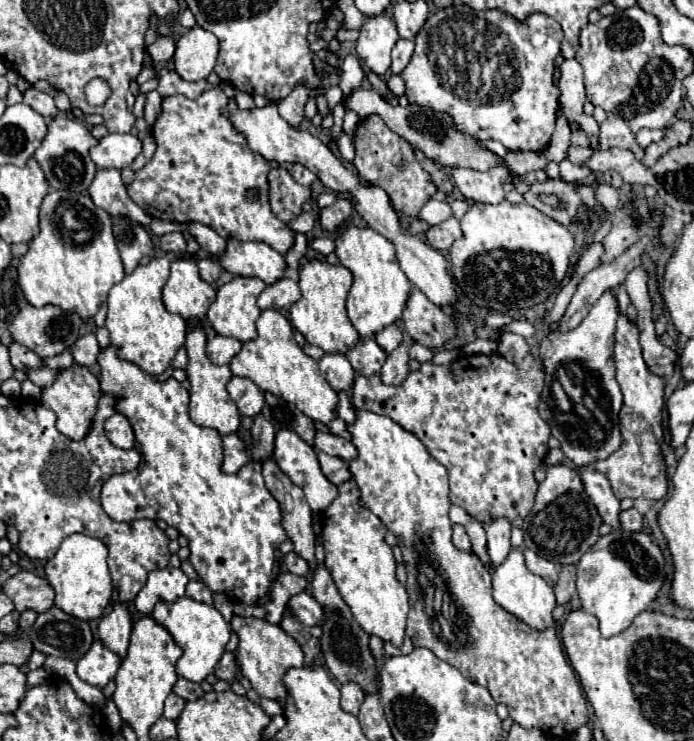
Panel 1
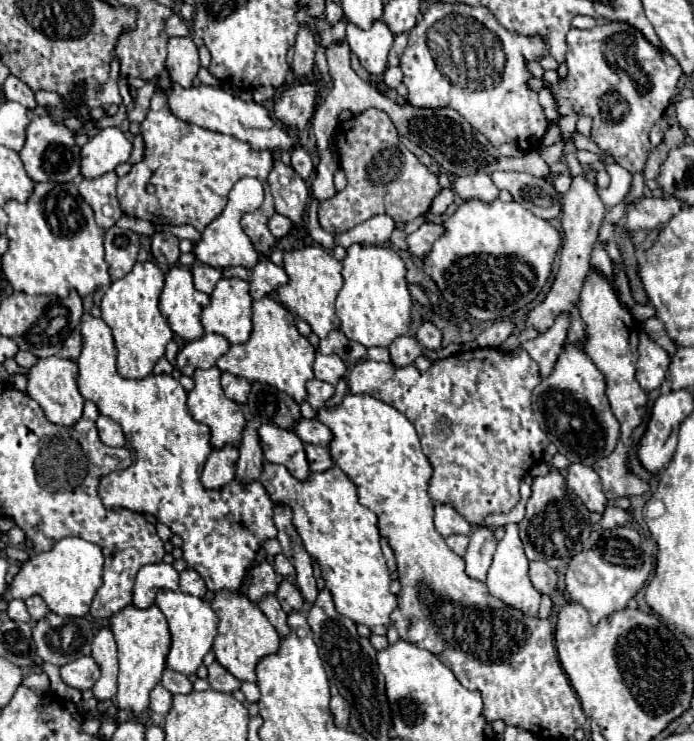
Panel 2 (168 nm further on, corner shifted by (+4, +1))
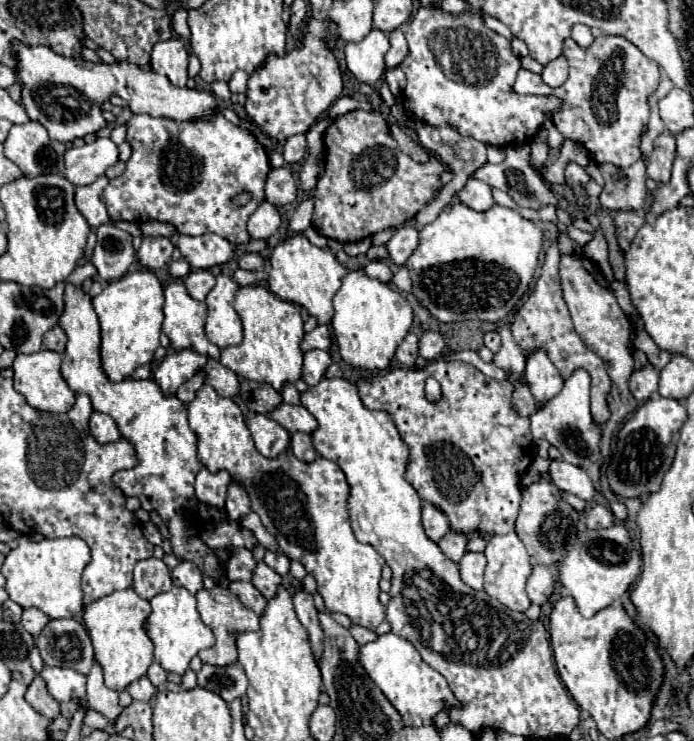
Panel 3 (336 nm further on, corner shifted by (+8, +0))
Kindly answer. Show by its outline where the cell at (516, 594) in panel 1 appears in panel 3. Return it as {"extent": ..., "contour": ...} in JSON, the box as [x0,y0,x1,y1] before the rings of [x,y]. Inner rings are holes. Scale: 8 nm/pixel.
{"extent":[483,533,531,611],"contour":[[[515,533],[507,535],[491,535],[487,537],[487,547],[483,551],[487,557],[487,567],[485,567],[485,593],[499,599],[505,607],[513,611],[527,611],[531,605],[525,593],[525,581],[531,575],[531,563],[529,555],[521,543],[521,539]]]}

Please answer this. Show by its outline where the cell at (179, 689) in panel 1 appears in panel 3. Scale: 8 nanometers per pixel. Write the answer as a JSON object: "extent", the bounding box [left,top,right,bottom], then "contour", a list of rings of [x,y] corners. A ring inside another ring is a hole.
{"extent":[147,663,167,687],"contour":[[[151,663],[149,671],[147,671],[147,677],[149,677],[149,681],[151,681],[155,687],[165,685],[165,681],[167,681],[167,673],[163,671],[163,667],[161,667],[159,663]]]}

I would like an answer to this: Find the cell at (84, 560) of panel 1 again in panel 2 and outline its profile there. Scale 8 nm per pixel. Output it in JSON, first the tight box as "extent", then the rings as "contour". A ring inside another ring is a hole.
{"extent":[3,536,103,616],"contour":[[[77,536],[61,538],[49,552],[41,552],[33,558],[29,558],[19,574],[15,576],[13,584],[9,586],[3,600],[15,600],[15,598],[29,598],[33,594],[39,594],[51,612],[61,616],[85,616],[91,608],[91,602],[103,584],[103,552],[97,544],[87,542]]]}

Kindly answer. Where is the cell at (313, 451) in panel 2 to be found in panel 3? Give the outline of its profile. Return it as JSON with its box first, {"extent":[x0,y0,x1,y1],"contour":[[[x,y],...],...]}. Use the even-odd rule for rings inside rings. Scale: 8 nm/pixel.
{"extent":[289,433,317,463],"contour":[[[293,433],[291,435],[291,443],[289,443],[289,449],[291,453],[305,461],[305,463],[311,463],[317,459],[317,453],[313,449],[313,443],[311,443],[311,435],[309,433]]]}

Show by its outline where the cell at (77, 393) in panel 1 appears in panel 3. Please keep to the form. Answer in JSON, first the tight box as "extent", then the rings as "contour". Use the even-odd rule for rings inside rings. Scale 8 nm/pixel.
{"extent":[13,349,75,413],"contour":[[[39,349],[31,355],[17,355],[13,361],[13,371],[15,371],[15,389],[27,399],[27,403],[39,411],[49,411],[49,413],[65,413],[73,401],[75,393],[69,389],[61,375],[61,355],[57,351],[49,349]]]}

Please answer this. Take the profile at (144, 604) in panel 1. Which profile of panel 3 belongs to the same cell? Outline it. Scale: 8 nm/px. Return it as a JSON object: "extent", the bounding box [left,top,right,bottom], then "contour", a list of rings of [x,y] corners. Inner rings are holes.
{"extent":[133,557,171,599],"contour":[[[149,557],[135,565],[133,589],[141,599],[153,599],[155,595],[169,591],[171,587],[171,573],[161,559]]]}

